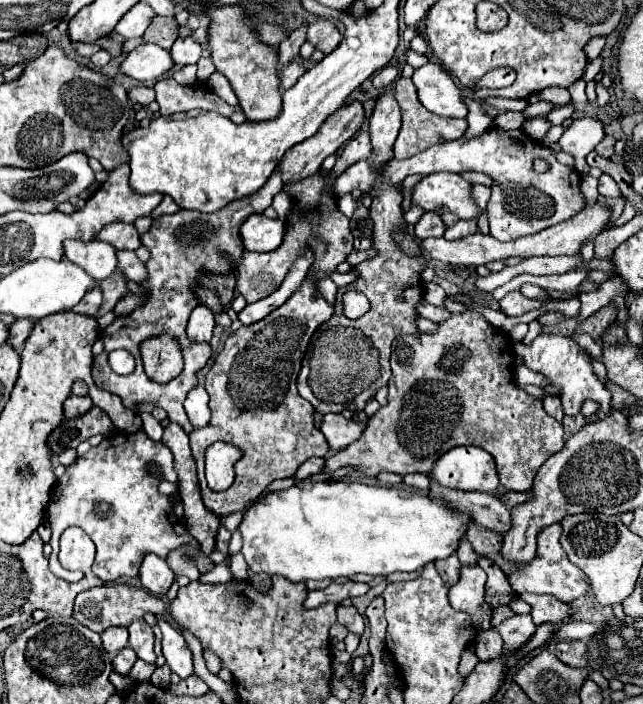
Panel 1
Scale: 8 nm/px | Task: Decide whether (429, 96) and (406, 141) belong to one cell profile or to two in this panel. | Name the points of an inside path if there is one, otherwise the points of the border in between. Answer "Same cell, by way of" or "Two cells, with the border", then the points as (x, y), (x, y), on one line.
Two cells, with the border (412, 78), (419, 101), (421, 101), (423, 107), (426, 107), (431, 113), (435, 113), (435, 115), (452, 119), (466, 119)

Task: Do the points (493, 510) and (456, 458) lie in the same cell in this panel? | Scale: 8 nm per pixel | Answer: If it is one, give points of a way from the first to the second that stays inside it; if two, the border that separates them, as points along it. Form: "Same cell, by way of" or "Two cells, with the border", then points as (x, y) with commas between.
Two cells, with the border (431, 478), (434, 478), (434, 480), (437, 481), (439, 485), (445, 487), (460, 489), (461, 491), (485, 492), (488, 494), (492, 494)

